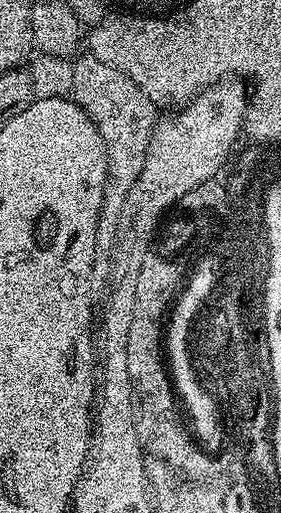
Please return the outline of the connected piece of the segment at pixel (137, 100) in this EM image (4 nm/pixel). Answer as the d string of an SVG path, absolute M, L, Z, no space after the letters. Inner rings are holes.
M90 55L80 56L74 62L73 87L69 97L87 112L89 119L93 119L107 152L108 175L105 179L101 215L97 219L93 271L89 275L91 307L92 310L98 311L105 303L109 285L111 252L117 239L117 223L121 223L127 196L131 188L135 186L135 178L138 177L141 167L145 163L151 132L155 129L157 109L133 83L131 77L117 71L117 67L109 67L109 63L101 63L101 59Z

